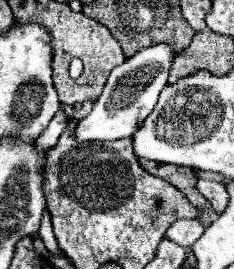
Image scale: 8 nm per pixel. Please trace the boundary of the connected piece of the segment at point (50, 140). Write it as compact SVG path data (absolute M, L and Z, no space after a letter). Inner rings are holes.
M60 109L60 111L54 115L50 127L42 133L42 139L36 139L36 149L38 149L38 151L46 151L46 149L50 149L50 147L56 145L60 133L62 133L64 121L66 121L66 113Z

